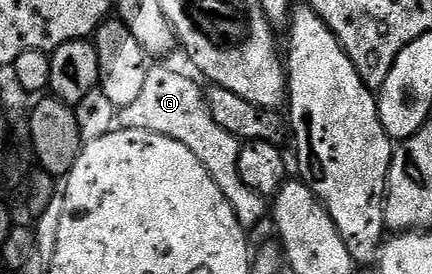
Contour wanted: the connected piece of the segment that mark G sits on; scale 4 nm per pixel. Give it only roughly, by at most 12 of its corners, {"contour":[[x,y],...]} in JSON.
{"contour":[[151,66],[128,129],[188,145],[253,229],[267,196],[240,181],[242,143],[216,125],[199,80]]}

